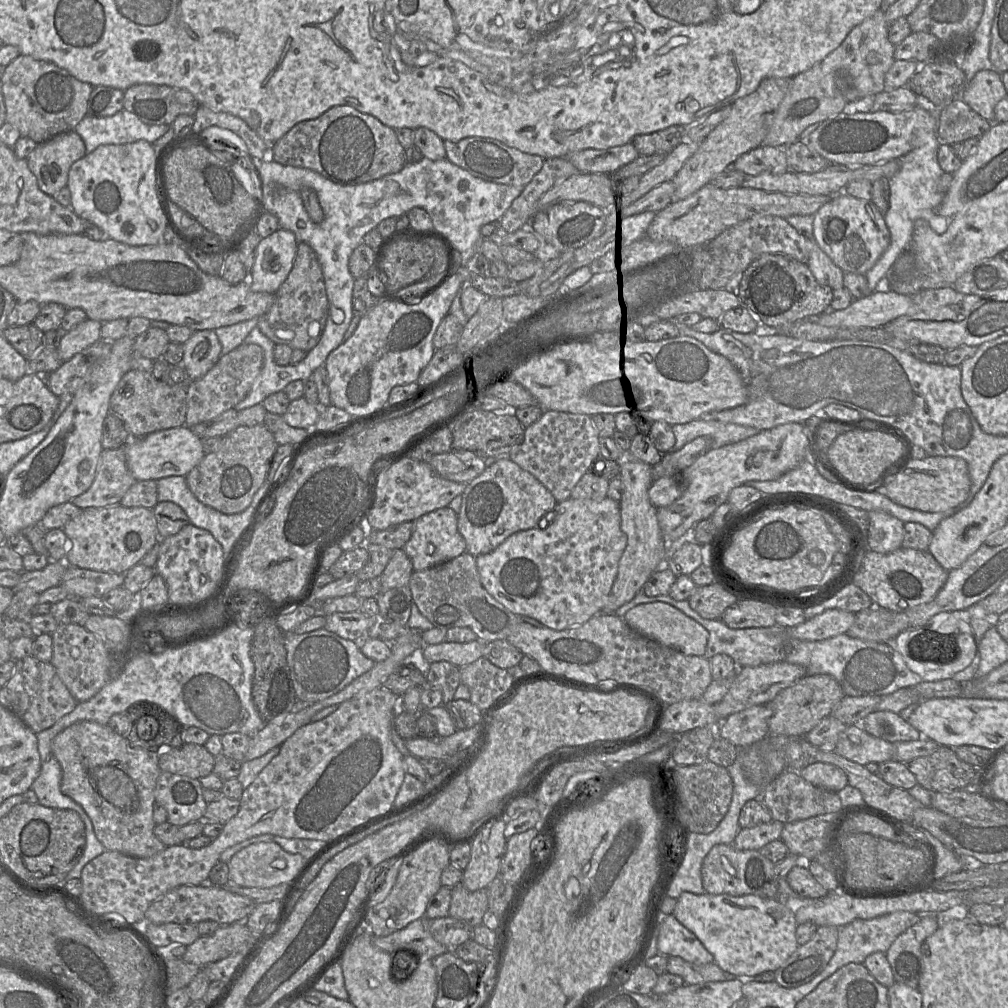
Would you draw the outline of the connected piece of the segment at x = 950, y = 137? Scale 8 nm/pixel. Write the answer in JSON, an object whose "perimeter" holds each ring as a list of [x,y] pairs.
{"perimeter":[[[955,99],[940,113],[937,136],[949,145],[969,138],[980,139],[991,125],[992,122],[982,118],[961,99]]]}

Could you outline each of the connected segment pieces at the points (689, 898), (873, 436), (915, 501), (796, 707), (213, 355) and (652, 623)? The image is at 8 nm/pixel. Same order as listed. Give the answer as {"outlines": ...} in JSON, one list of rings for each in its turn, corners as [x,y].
{"outlines":[[[[682,892],[672,915],[698,937],[721,969],[742,980],[754,980],[760,973],[776,971],[799,946],[796,940],[797,923],[793,911],[773,898],[758,895],[732,896],[708,893],[697,895]]],[[[849,431],[832,440],[824,452],[825,464],[850,484],[874,482],[882,470],[897,460],[902,453],[902,444],[894,436],[881,431]]],[[[927,456],[922,460],[912,459],[888,484],[881,494],[894,503],[921,512],[945,512],[963,503],[970,492],[971,481],[968,465],[965,460],[952,456]]],[[[818,674],[801,678],[782,690],[771,702],[769,733],[788,737],[805,737],[845,697],[840,684],[830,675]]],[[[214,330],[195,331],[183,345],[182,366],[191,381],[203,377],[222,355],[222,346]]],[[[654,602],[636,605],[625,613],[624,621],[642,636],[689,656],[704,656],[709,641],[709,632],[698,622],[677,608]]]]}

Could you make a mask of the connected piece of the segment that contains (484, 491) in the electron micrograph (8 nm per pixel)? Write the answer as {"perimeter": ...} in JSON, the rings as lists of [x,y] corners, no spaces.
{"perimeter":[[[503,457],[467,484],[458,513],[458,531],[466,541],[468,553],[473,556],[487,554],[518,531],[533,528],[545,529],[555,518],[556,504],[557,501],[552,493],[531,473],[522,469],[510,458]]]}

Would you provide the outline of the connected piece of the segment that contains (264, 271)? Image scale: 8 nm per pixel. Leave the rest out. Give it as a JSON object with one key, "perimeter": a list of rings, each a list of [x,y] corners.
{"perimeter":[[[283,228],[262,238],[249,274],[251,289],[276,294],[294,266],[297,249],[295,234]]]}

